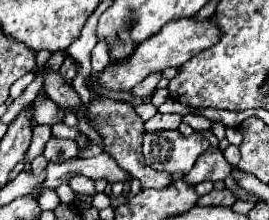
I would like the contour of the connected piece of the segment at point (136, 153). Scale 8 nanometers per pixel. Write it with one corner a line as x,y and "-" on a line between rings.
93,98
87,108
87,118
93,120
95,130
103,138
105,152
111,154
121,168
125,168
133,178
141,182
141,188
165,188
171,184
171,176
167,172
157,172
149,168
141,154
141,140
143,140
143,120
135,114
131,104
109,100
109,98

